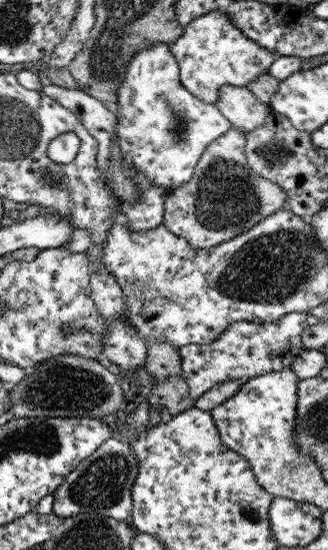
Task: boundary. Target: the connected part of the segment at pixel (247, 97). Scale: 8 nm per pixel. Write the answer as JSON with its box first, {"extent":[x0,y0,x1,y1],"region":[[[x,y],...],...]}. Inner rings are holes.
{"extent":[215,84,270,131],"region":[[[229,84],[218,89],[215,106],[240,131],[255,130],[265,122],[270,113],[267,104],[256,98],[247,87]]]}

